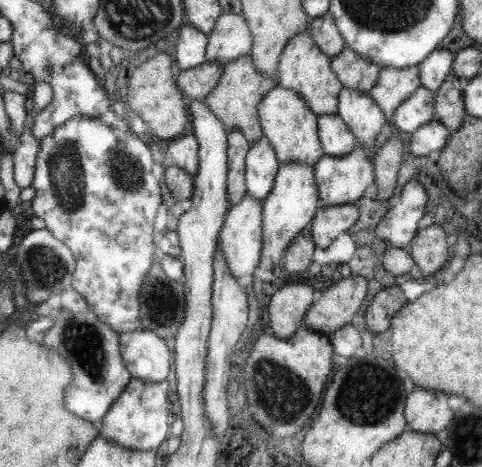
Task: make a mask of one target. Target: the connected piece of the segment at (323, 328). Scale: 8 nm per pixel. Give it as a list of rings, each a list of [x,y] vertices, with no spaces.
[[[349,276],[335,280],[321,296],[311,304],[302,318],[315,332],[332,333],[343,324],[351,322],[367,294],[367,281],[361,276]]]

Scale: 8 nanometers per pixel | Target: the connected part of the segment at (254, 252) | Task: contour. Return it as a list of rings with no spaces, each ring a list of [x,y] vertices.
[[[246,194],[238,204],[229,207],[226,213],[225,222],[218,233],[218,245],[223,248],[223,256],[226,257],[226,268],[229,269],[230,276],[235,280],[241,276],[247,276],[253,272],[257,262],[262,258],[262,204],[255,196]]]

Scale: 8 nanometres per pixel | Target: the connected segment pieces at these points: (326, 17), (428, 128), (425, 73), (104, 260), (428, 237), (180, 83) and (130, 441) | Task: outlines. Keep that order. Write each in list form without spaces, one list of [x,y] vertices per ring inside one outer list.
[[[327,12],[312,18],[308,24],[308,28],[314,36],[315,44],[331,59],[345,46],[334,21],[333,16]]]
[[[431,119],[408,135],[406,148],[413,156],[426,156],[433,150],[443,148],[449,138],[449,132],[443,124]]]
[[[439,49],[435,54],[427,56],[417,65],[421,86],[435,91],[441,86],[445,77],[452,72],[453,56],[447,49]]]
[[[74,116],[59,124],[56,128],[53,128],[49,133],[49,136],[43,136],[39,139],[39,152],[35,156],[35,170],[30,186],[35,189],[35,196],[31,202],[33,209],[33,217],[40,218],[45,223],[46,230],[61,244],[65,244],[73,259],[75,259],[74,272],[72,273],[71,286],[81,295],[81,298],[85,300],[85,304],[88,304],[88,310],[95,313],[99,321],[103,321],[103,324],[110,325],[111,329],[114,329],[116,333],[127,332],[127,330],[135,330],[139,328],[139,287],[141,287],[141,281],[143,281],[144,275],[153,263],[153,222],[155,219],[156,210],[159,209],[161,204],[161,196],[159,196],[159,180],[163,178],[163,168],[159,168],[159,164],[155,164],[151,160],[151,154],[149,154],[149,148],[133,134],[121,134],[121,130],[113,130],[113,127],[103,126],[99,122],[99,117]]]
[[[430,224],[419,229],[406,249],[414,264],[421,271],[421,275],[423,277],[433,276],[442,270],[443,262],[450,258],[446,240],[448,231],[441,228],[439,224]]]
[[[204,60],[197,66],[176,71],[174,82],[177,90],[191,101],[204,100],[206,94],[209,94],[217,85],[223,73],[223,66],[224,64],[217,60]]]
[[[130,378],[125,390],[121,392],[117,399],[114,400],[113,406],[106,412],[105,418],[101,423],[101,436],[105,436],[111,444],[122,445],[123,448],[131,448],[131,450],[157,450],[157,446],[161,446],[161,442],[165,440],[167,432],[169,432],[169,410],[167,410],[167,381],[149,382]]]

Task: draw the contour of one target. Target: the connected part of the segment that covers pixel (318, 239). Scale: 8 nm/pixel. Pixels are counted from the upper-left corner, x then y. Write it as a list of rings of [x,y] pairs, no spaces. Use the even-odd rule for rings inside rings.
[[[351,203],[319,208],[309,224],[315,246],[320,249],[327,248],[331,241],[345,230],[349,230],[357,220],[358,209]]]

